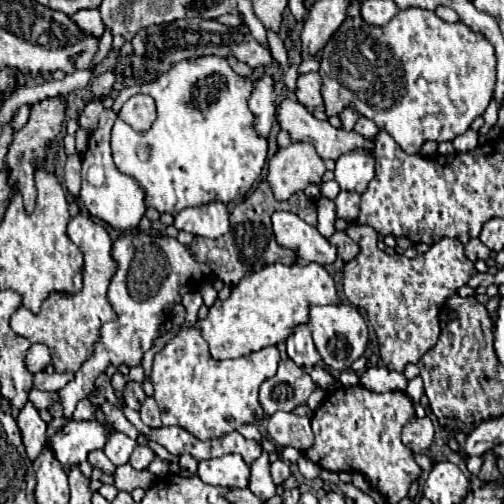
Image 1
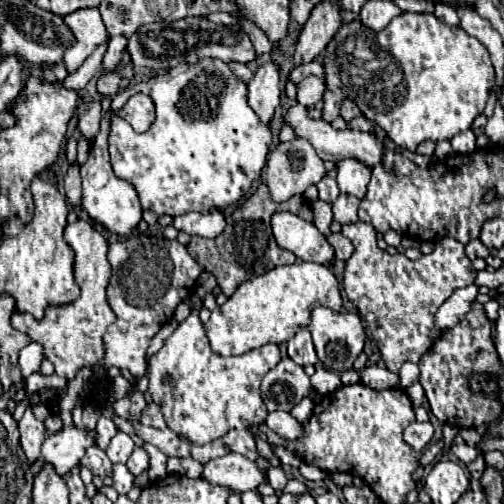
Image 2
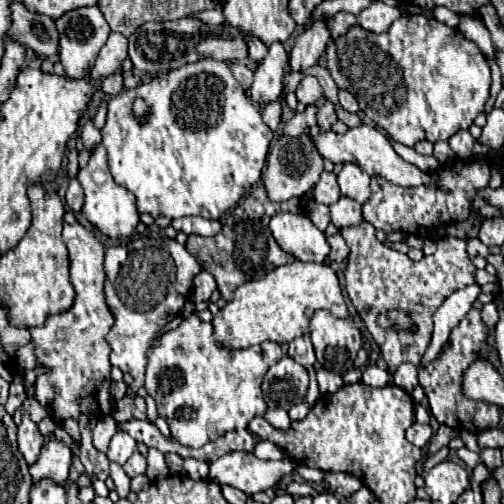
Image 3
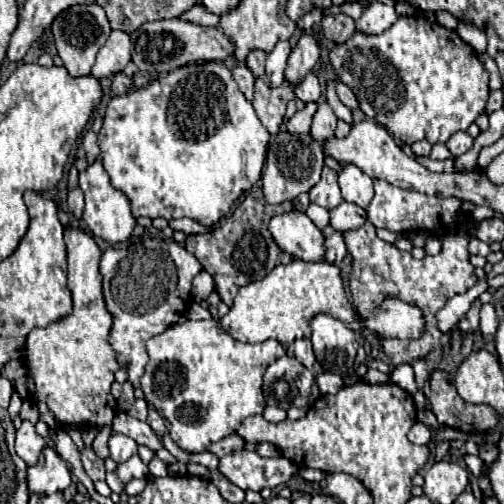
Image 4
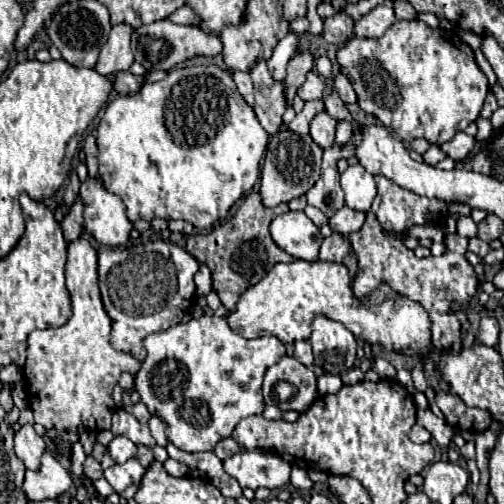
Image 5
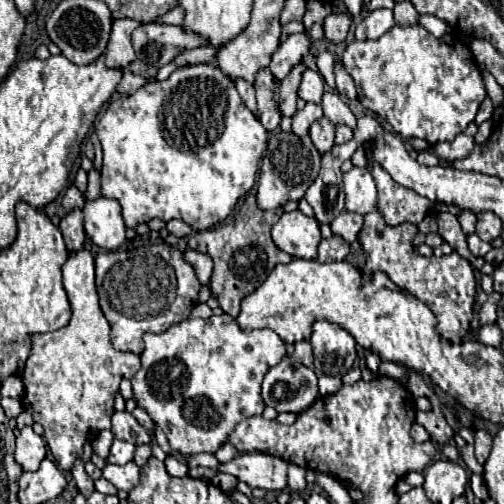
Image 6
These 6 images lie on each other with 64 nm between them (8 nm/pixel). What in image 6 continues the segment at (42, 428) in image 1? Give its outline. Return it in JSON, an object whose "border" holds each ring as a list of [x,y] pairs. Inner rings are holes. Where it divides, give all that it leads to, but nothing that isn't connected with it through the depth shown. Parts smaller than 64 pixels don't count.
{"border":[[[32,426],[22,428],[20,436],[16,438],[16,452],[14,458],[22,466],[24,472],[36,472],[40,462],[46,456],[46,442],[38,436]]]}

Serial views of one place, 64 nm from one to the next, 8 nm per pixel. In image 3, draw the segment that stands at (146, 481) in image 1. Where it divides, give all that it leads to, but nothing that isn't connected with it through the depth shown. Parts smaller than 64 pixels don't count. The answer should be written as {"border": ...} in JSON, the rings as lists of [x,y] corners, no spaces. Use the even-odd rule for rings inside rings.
{"border":[[[110,462],[110,476],[112,476],[114,484],[116,484],[118,496],[120,496],[120,498],[126,498],[128,492],[130,492],[130,478],[128,478],[126,472],[122,470],[122,466],[116,464],[116,462]]]}

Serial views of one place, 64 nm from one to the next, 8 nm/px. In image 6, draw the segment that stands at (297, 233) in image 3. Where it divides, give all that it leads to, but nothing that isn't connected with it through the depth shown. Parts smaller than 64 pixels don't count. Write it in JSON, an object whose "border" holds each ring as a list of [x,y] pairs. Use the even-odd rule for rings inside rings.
{"border":[[[300,210],[284,212],[272,226],[272,240],[294,258],[316,258],[316,248],[322,240],[320,224]]]}

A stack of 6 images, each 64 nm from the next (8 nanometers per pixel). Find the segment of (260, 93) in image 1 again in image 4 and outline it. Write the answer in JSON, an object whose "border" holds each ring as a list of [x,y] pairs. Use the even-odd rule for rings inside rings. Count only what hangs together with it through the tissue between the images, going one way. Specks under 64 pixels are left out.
{"border":[[[284,40],[284,42],[278,42],[276,48],[268,54],[266,76],[272,86],[280,86],[284,82],[284,68],[286,68],[286,60],[288,60],[290,52],[292,52],[292,44],[288,40]]]}

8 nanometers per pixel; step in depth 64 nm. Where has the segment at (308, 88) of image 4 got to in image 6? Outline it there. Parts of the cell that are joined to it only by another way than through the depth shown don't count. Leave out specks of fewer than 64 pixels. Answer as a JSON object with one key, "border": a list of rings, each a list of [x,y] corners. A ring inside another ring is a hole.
{"border":[[[304,70],[302,82],[300,82],[300,88],[298,88],[298,96],[304,102],[320,104],[322,102],[322,94],[324,94],[324,78],[314,70]]]}

